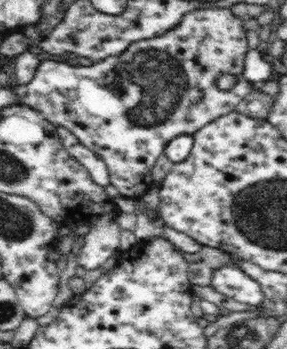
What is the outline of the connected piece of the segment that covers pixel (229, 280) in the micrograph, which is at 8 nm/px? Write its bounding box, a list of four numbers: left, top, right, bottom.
[210,265,264,306]

